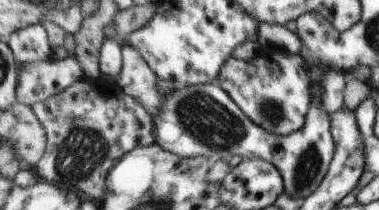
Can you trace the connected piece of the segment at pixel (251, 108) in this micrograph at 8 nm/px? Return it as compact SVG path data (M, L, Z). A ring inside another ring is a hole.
M262 45L255 57L247 61L230 57L222 63L217 84L239 109L263 131L287 135L303 127L311 103L311 80L306 60L298 53L290 54L274 46Z

